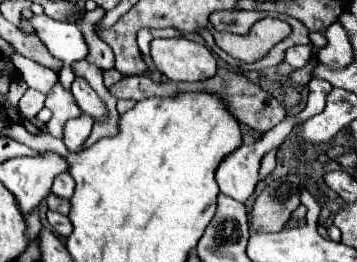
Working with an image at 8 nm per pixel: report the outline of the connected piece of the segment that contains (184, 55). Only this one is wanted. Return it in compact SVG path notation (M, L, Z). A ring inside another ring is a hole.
M186 38L152 40L150 56L154 66L174 82L198 82L216 74L216 58L198 42Z

